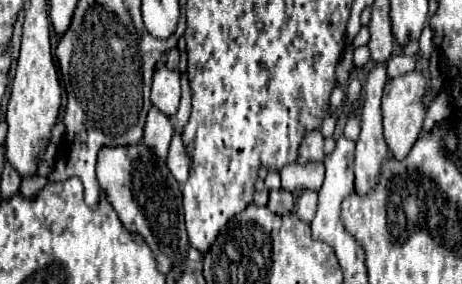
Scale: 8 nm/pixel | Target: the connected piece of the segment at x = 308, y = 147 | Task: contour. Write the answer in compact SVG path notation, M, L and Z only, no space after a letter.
M321 131L307 133L307 139L303 139L303 147L299 149L299 163L305 161L323 161L323 135Z

